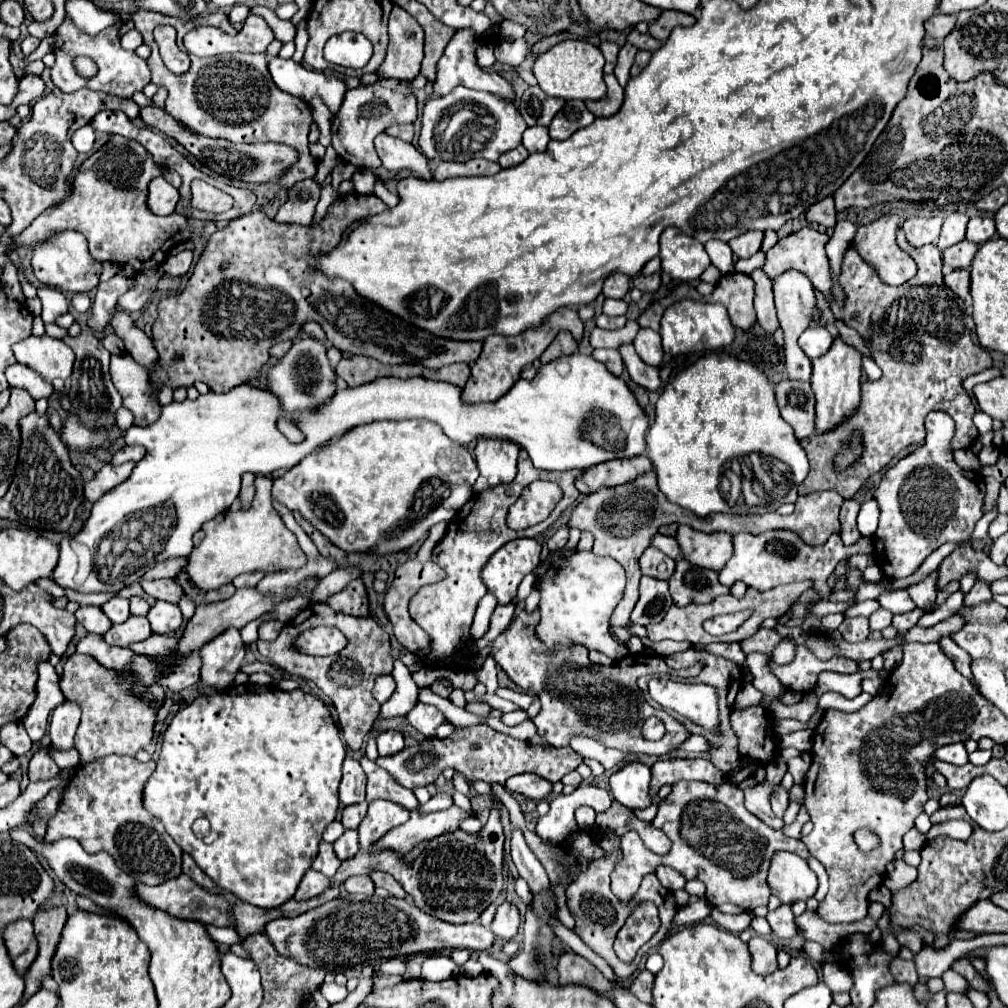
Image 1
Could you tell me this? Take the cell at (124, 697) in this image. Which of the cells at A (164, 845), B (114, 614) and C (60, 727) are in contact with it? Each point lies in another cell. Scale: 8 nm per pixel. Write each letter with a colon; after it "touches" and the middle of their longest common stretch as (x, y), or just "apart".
A: touches (106, 756)
B: apart
C: touches (80, 718)

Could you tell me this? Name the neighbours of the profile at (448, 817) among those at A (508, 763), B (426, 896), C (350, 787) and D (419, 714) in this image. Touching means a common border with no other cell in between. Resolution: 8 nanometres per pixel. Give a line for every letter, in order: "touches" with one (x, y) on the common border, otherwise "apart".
A: apart
B: touches (387, 849)
C: apart
D: apart

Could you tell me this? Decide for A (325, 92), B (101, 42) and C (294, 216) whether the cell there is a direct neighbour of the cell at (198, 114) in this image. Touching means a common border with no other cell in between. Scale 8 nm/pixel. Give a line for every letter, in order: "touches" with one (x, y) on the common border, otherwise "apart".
A: touches (280, 88)
B: touches (150, 70)
C: touches (299, 181)

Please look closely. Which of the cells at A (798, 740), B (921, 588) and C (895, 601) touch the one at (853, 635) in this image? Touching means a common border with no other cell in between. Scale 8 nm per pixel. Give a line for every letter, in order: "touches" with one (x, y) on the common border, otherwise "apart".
A: apart
B: apart
C: apart

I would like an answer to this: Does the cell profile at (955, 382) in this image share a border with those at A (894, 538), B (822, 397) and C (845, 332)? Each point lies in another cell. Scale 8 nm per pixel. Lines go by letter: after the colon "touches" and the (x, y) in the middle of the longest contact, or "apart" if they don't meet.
A: touches (952, 421)
B: touches (848, 416)
C: touches (857, 332)

